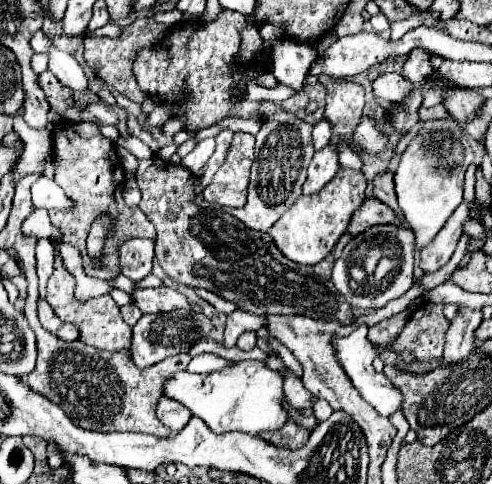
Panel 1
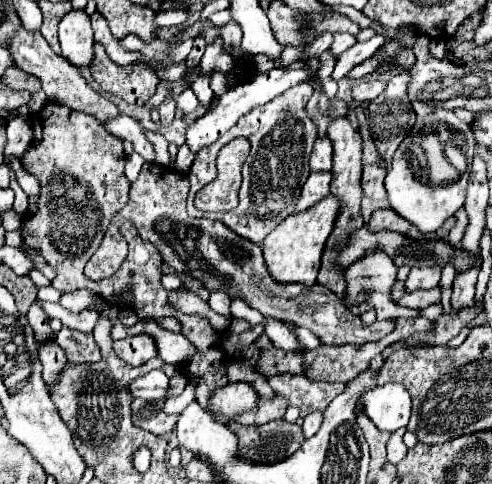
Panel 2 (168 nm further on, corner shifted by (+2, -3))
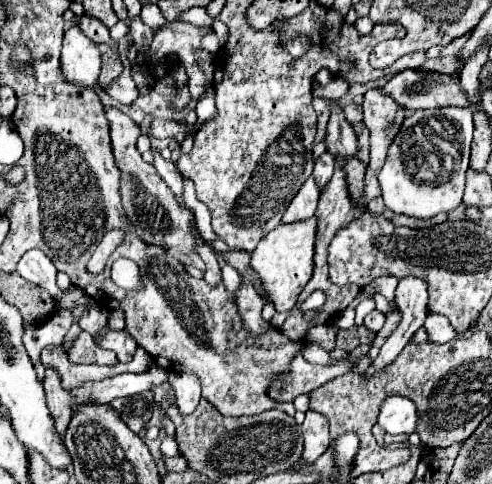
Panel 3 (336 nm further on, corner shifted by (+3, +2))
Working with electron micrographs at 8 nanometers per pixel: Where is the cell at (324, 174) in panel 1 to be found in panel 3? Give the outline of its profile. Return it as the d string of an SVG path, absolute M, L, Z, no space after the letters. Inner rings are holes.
M310 177L302 187L300 191L296 193L296 197L292 199L292 203L288 205L284 217L282 217L282 223L296 223L296 221L304 221L304 219L310 219L316 211L316 205L318 205L318 185L314 183L314 179Z

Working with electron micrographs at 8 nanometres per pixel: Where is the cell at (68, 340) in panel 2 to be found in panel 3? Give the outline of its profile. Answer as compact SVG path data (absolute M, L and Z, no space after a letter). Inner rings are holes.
M82 331L80 337L74 341L74 345L68 353L68 359L72 363L94 363L94 365L108 365L108 367L118 363L116 355L112 351L106 351L106 349L98 347L94 343L92 335L86 333L86 331Z

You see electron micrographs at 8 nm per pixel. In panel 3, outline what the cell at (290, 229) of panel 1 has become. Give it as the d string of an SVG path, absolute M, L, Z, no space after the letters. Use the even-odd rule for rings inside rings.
M314 217L300 221L300 223L290 223L290 225L280 223L252 251L250 267L256 271L260 279L266 301L272 303L278 313L290 311L296 303L296 297L302 293L304 285L310 281L310 275L314 269L314 261L312 261L314 239L316 239L316 219Z

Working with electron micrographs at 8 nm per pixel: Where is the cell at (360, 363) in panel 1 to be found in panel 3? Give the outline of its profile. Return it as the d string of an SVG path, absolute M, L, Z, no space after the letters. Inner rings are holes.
M400 395L388 397L378 415L378 423L390 435L400 435L400 433L412 435L416 431L416 421L418 421L418 415L416 415L414 403Z

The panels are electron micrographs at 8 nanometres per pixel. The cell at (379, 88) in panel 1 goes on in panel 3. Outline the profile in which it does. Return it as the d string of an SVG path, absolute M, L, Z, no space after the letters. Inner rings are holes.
M332 79L328 85L320 85L312 89L312 97L326 99L326 101L338 101L342 95L346 95L348 83L344 79Z

